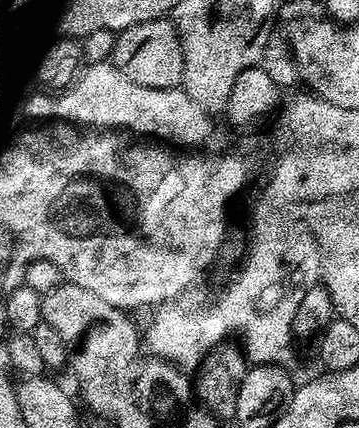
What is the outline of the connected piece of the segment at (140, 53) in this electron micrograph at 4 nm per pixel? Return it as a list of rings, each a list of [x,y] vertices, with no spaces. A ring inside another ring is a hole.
[[[164,18],[141,22],[141,26],[118,33],[113,40],[113,63],[129,82],[137,82],[137,86],[149,86],[153,90],[179,88],[183,83],[184,65],[178,27]]]

